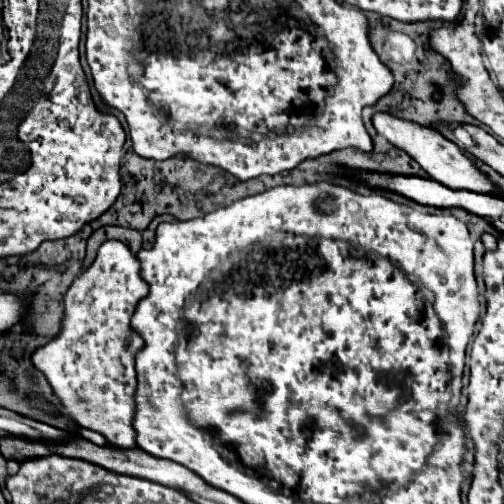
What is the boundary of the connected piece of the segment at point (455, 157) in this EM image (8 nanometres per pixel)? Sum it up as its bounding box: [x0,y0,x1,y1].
[372,111,498,195]

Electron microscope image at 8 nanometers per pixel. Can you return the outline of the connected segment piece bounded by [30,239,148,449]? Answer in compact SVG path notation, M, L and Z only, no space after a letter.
M116 239L104 241L98 249L96 259L90 263L90 267L86 267L64 293L64 315L62 315L58 335L52 337L46 345L38 347L30 357L34 367L44 373L50 387L54 389L54 395L60 399L60 403L72 415L74 421L78 421L78 425L86 429L92 429L104 435L110 445L122 447L122 449L136 447L136 431L132 429L134 411L136 411L134 357L144 347L144 339L132 329L130 319L138 301L144 299L146 295L148 295L148 283L142 279L140 259L132 255L126 243Z

